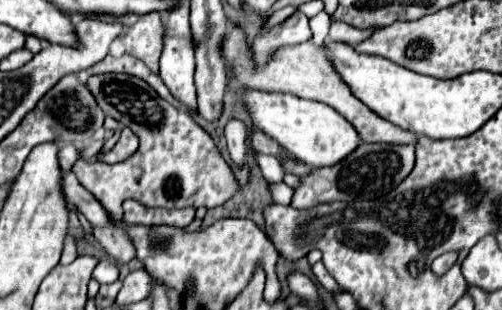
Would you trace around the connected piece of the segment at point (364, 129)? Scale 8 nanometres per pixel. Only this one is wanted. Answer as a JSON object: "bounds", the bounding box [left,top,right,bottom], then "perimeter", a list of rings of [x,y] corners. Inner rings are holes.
{"bounds":[221,26,415,144],"perimeter":[[[229,26],[227,34],[223,38],[223,44],[221,44],[221,54],[223,54],[227,70],[239,80],[239,84],[245,84],[245,86],[257,88],[257,90],[265,90],[265,92],[291,92],[305,100],[323,102],[323,104],[335,108],[359,132],[363,142],[415,144],[415,134],[383,120],[375,112],[367,110],[367,106],[363,106],[363,102],[355,100],[355,96],[351,96],[351,90],[341,82],[337,72],[331,68],[331,62],[327,60],[327,54],[323,52],[323,48],[319,48],[311,42],[277,48],[273,52],[271,60],[267,64],[259,66],[253,60],[253,52],[251,52],[251,46],[247,44],[245,30],[239,26]]]}

